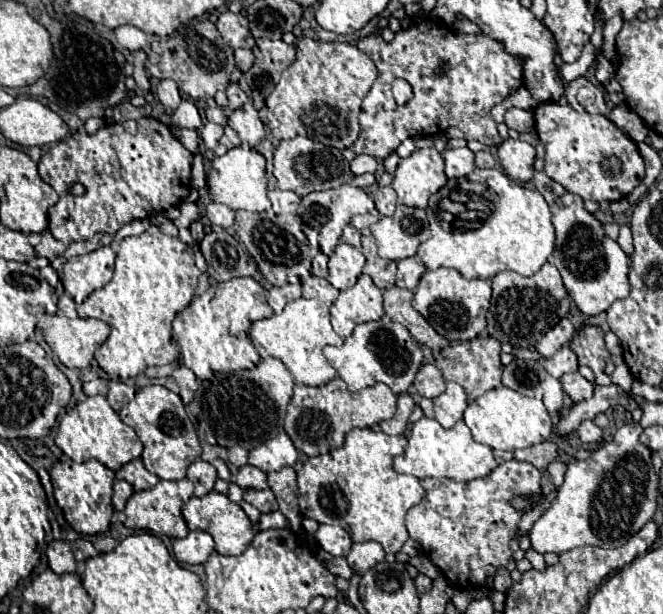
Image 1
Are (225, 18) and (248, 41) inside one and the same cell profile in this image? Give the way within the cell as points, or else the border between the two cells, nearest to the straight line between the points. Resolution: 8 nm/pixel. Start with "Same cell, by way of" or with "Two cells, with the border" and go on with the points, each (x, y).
Same cell, by way of (247, 44)

